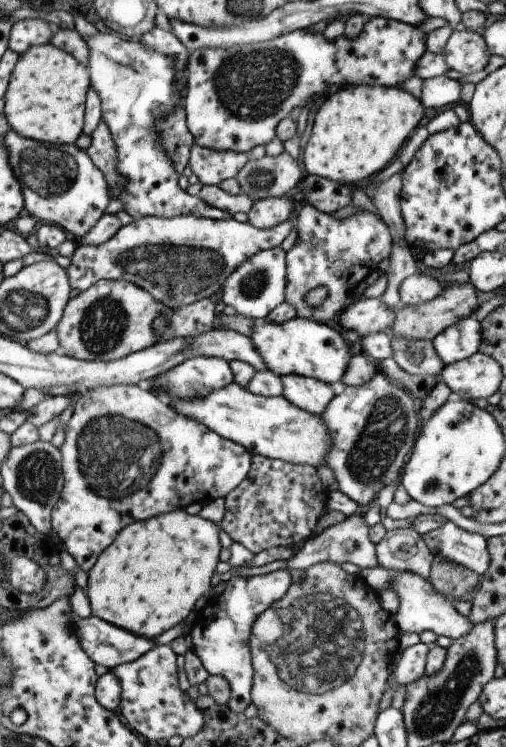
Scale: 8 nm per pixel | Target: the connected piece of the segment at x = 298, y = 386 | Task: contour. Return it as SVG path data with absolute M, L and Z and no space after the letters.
M283 375L280 379L283 398L312 415L320 415L338 391L338 387L313 377Z

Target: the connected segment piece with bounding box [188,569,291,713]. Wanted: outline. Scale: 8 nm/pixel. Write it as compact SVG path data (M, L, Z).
M287 569L250 577L231 577L218 596L207 598L205 604L195 611L190 622L191 649L209 675L222 676L229 683L230 697L226 705L234 713L242 713L250 703L252 666L248 640L253 621L269 605L279 603L290 584Z

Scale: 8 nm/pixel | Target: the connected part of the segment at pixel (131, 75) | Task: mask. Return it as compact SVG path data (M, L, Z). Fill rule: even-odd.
M97 33L92 37L83 37L87 43L89 58L88 75L90 86L97 93L100 100L100 118L109 129L112 141L116 146L116 169L120 175L127 177L128 182L119 196L112 196L109 188L110 198L119 198L125 202L125 211L132 220L148 217L171 218L177 215L193 215L210 219L227 219L230 214L208 204L199 197L191 196L186 191L179 189L177 185L178 174L165 156L158 131L154 128L156 122L170 113L177 105L181 105L182 97L176 92L176 73L172 66L173 59L157 51L150 51L144 47L139 40L120 40L115 34Z

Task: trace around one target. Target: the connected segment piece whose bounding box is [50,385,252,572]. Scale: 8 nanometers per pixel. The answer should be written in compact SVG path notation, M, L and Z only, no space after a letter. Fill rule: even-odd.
M111 385L87 389L78 394L73 401L72 414L66 422L67 429L64 432L64 442L59 448L60 465L62 470L62 489L50 512L50 528L57 534L64 548L73 558L74 563L81 570L87 572L96 561L96 558L113 542L117 533L128 524L145 520L161 513L183 510L193 502L209 503L214 498L224 498L246 476L250 467L250 452L247 452L239 443L221 438L216 432L209 430L195 419L176 413L163 399L159 399L151 390L141 390L137 385Z

